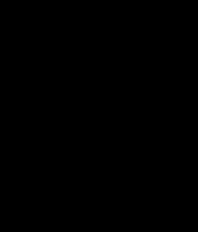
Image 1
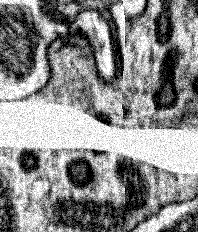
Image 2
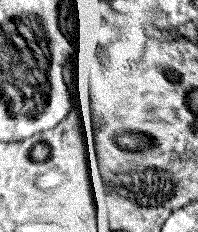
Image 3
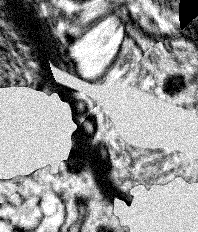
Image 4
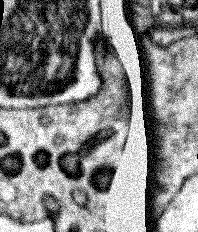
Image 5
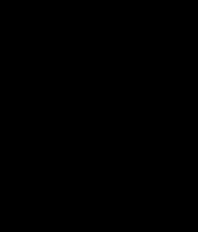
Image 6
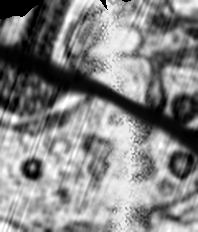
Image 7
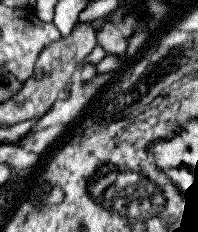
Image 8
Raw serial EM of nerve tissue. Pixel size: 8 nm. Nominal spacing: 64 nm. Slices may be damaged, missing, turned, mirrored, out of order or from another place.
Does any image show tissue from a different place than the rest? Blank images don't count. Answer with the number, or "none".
8

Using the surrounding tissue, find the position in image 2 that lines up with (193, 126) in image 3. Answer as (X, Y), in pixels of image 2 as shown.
(164, 95)

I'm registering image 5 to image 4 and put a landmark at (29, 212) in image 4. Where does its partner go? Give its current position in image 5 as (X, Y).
(23, 209)

